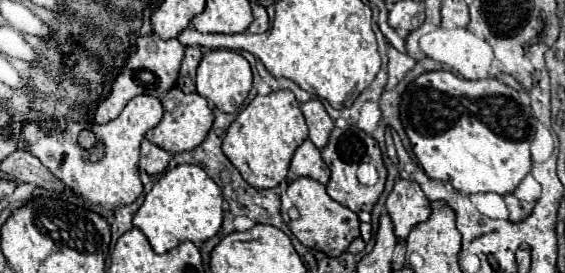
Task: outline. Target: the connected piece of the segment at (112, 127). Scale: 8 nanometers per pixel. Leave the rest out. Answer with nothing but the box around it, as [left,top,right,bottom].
[21,94,163,206]

